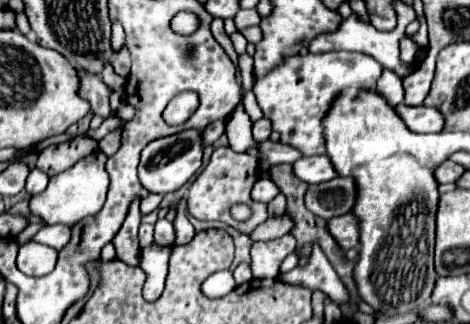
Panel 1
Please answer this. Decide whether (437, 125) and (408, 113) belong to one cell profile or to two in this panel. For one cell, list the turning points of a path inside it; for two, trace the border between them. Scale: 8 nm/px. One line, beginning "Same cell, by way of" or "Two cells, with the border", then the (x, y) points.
Same cell, by way of (434, 126), (414, 123)

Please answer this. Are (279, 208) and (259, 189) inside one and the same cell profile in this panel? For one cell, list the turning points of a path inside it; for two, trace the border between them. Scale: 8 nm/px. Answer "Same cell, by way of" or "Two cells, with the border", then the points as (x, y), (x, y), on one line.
Two cells, with the border (267, 203), (271, 202), (280, 192)

